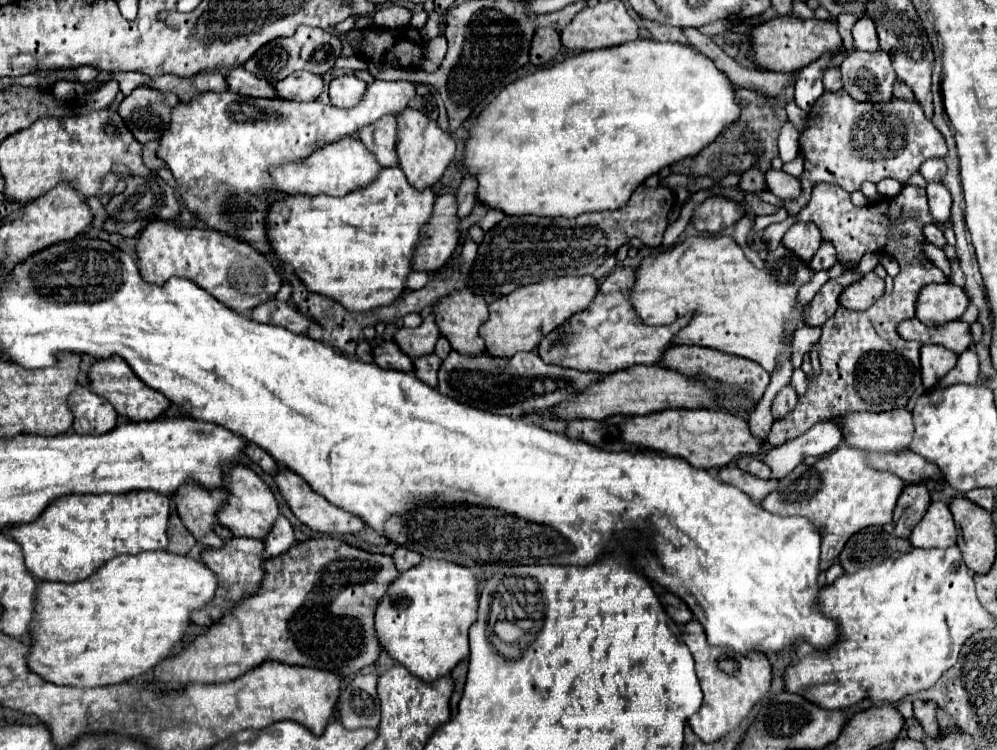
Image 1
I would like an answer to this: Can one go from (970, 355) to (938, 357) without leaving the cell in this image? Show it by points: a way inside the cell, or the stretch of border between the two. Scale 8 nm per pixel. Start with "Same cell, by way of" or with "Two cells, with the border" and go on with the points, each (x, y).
Two cells, with the border (935, 388), (936, 384), (950, 370), (954, 369), (958, 361), (958, 355)

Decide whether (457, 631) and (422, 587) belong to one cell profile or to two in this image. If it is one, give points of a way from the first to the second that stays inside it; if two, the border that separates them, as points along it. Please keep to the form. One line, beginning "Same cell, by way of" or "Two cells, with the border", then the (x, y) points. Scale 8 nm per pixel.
Same cell, by way of (436, 612), (425, 609)

